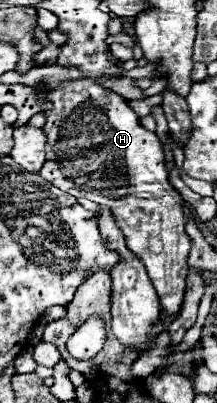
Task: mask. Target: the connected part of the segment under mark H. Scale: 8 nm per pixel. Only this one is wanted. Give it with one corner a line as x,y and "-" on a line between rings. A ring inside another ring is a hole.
82,78
74,82
62,82
58,88
44,94
46,100
54,104
52,110
46,112
44,132
48,136
46,142
46,164
38,172
42,178
52,182
56,188
72,194
74,198
90,198
96,204
106,204
112,208
112,214
126,238
126,246
142,260
146,272
158,292
162,312
166,316
178,314
184,290
186,290
186,274
188,274
188,252
190,238
184,232
184,212
182,212
182,196
168,182
168,170
164,164
164,152
158,136
148,132
140,122
128,102
104,90
100,84

